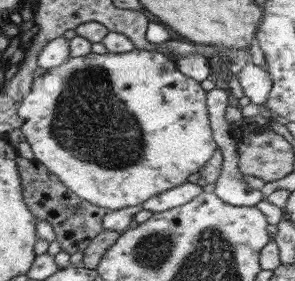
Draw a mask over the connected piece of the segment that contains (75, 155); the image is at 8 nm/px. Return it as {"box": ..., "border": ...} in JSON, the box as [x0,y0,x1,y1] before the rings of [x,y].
{"box":[18,48,220,211],"border":[[[137,48],[132,51],[125,52],[125,54],[87,54],[81,58],[69,58],[69,61],[59,68],[41,71],[35,79],[31,92],[22,100],[18,108],[18,114],[24,118],[23,135],[32,146],[36,160],[41,161],[49,170],[53,171],[71,192],[78,194],[80,198],[95,204],[95,206],[108,208],[111,211],[142,206],[153,196],[187,184],[189,176],[199,172],[215,156],[215,150],[220,148],[211,126],[208,91],[201,88],[200,82],[183,74],[183,71],[179,71],[178,64],[169,55]]]}

